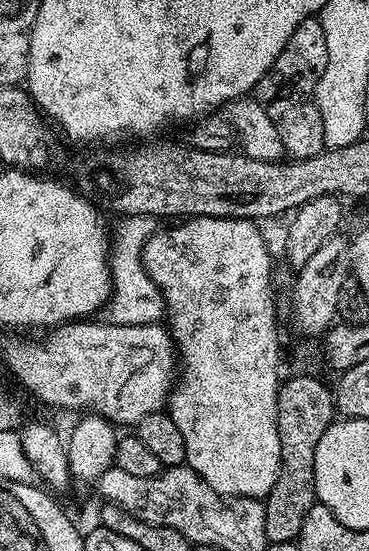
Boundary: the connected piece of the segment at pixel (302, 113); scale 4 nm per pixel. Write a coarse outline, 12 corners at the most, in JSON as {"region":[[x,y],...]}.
{"region":[[304,18],[256,88],[290,159],[326,149],[316,84],[327,36]]}

